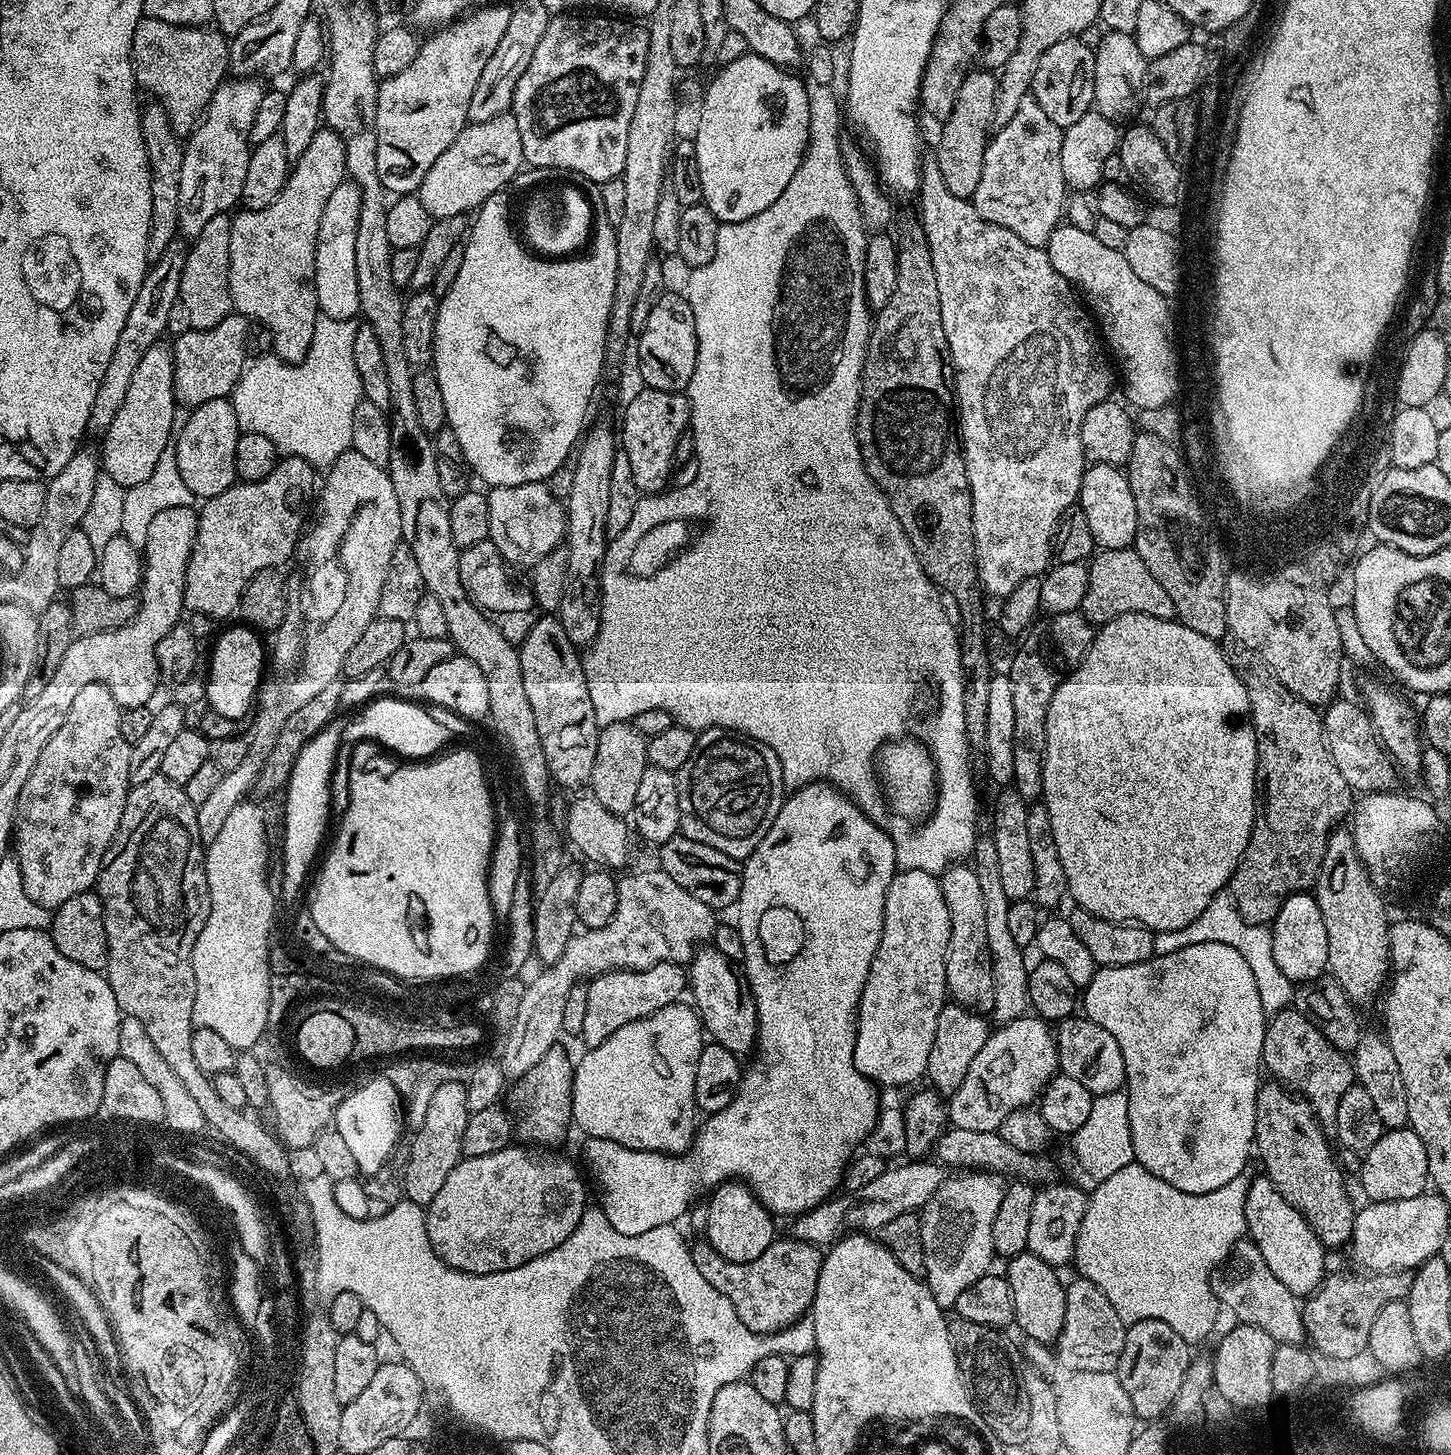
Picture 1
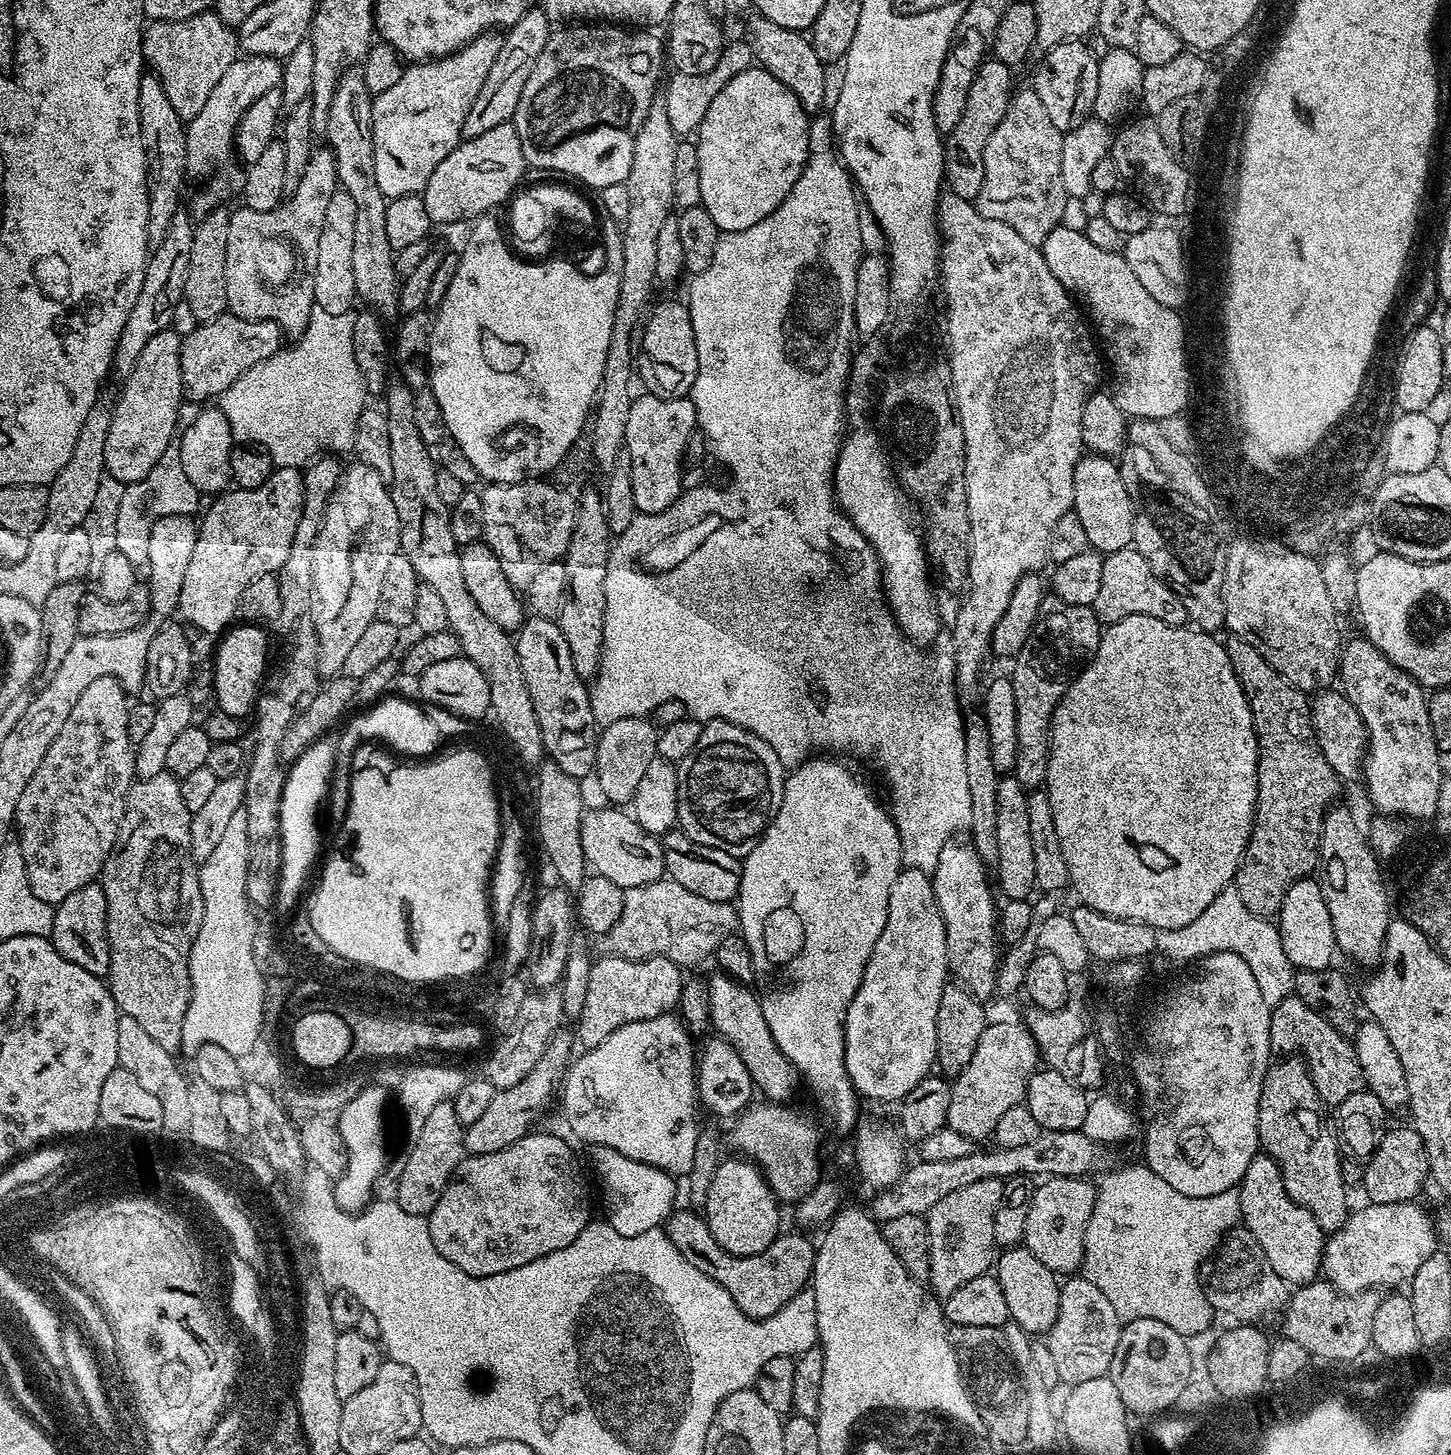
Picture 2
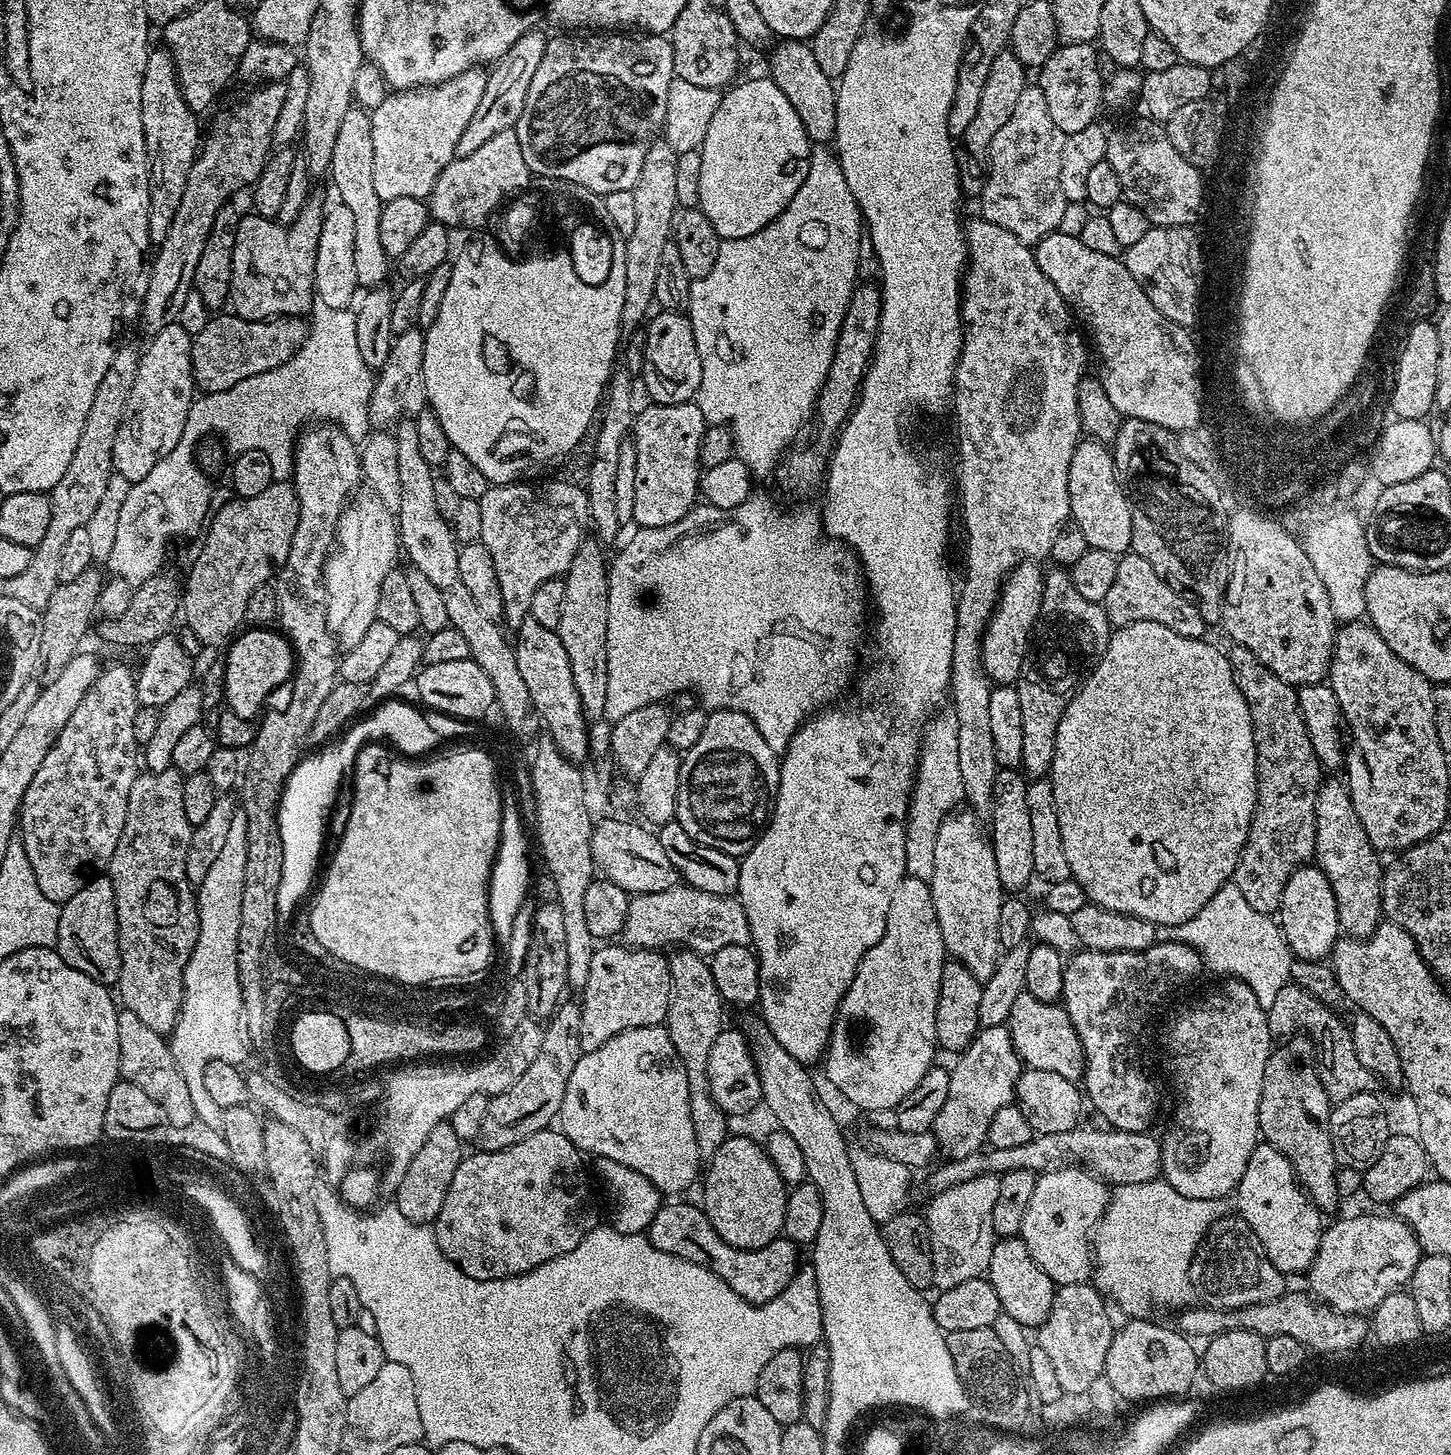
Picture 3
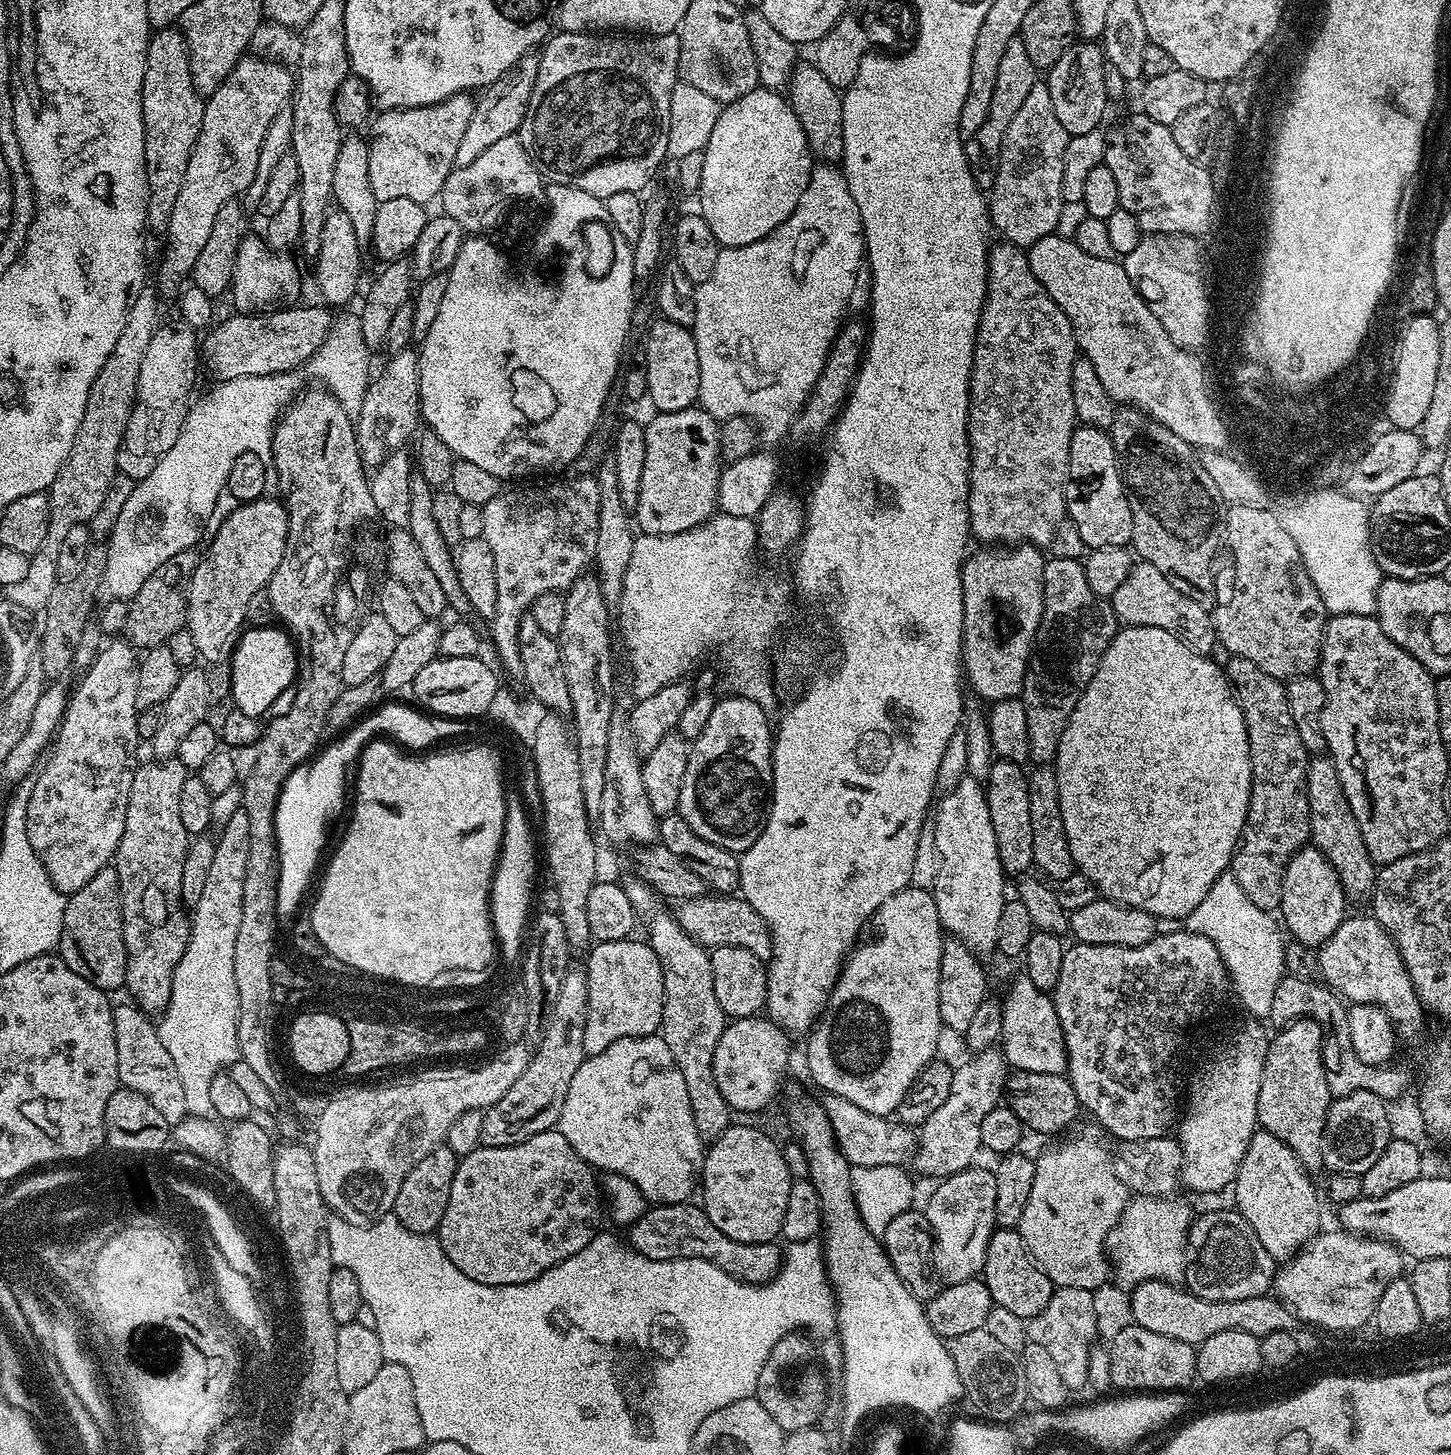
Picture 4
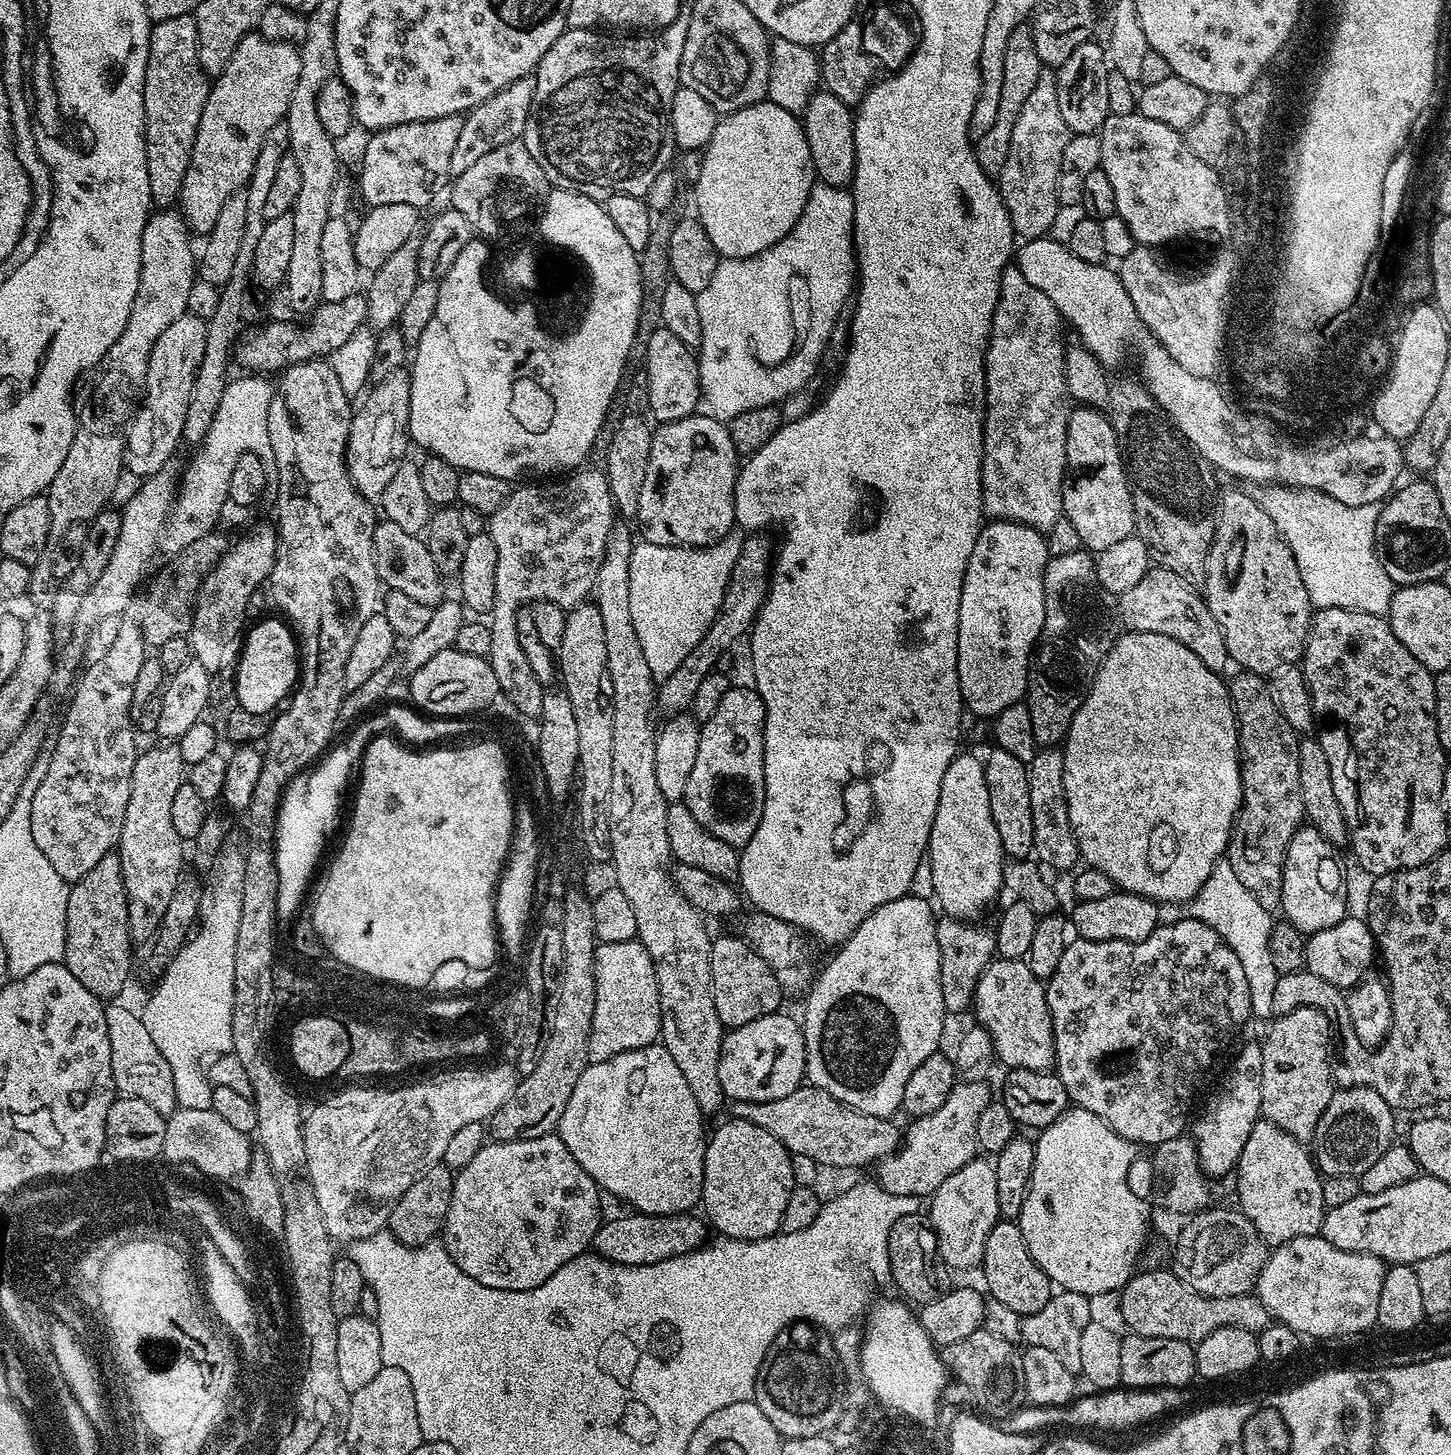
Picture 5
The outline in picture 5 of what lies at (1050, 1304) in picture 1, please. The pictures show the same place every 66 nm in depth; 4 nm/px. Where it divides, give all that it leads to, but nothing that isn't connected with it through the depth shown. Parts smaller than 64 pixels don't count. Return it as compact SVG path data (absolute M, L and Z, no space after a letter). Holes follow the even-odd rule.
M1001 1219L990 1230L990 1238L986 1238L984 1251L984 1284L987 1295L993 1300L1003 1302L1009 1310L1014 1310L1021 1318L1030 1314L1038 1314L1046 1302L1054 1295L1054 1285L1048 1275L1030 1258L1030 1250L1026 1250L1026 1242L1022 1238L1019 1223Z

